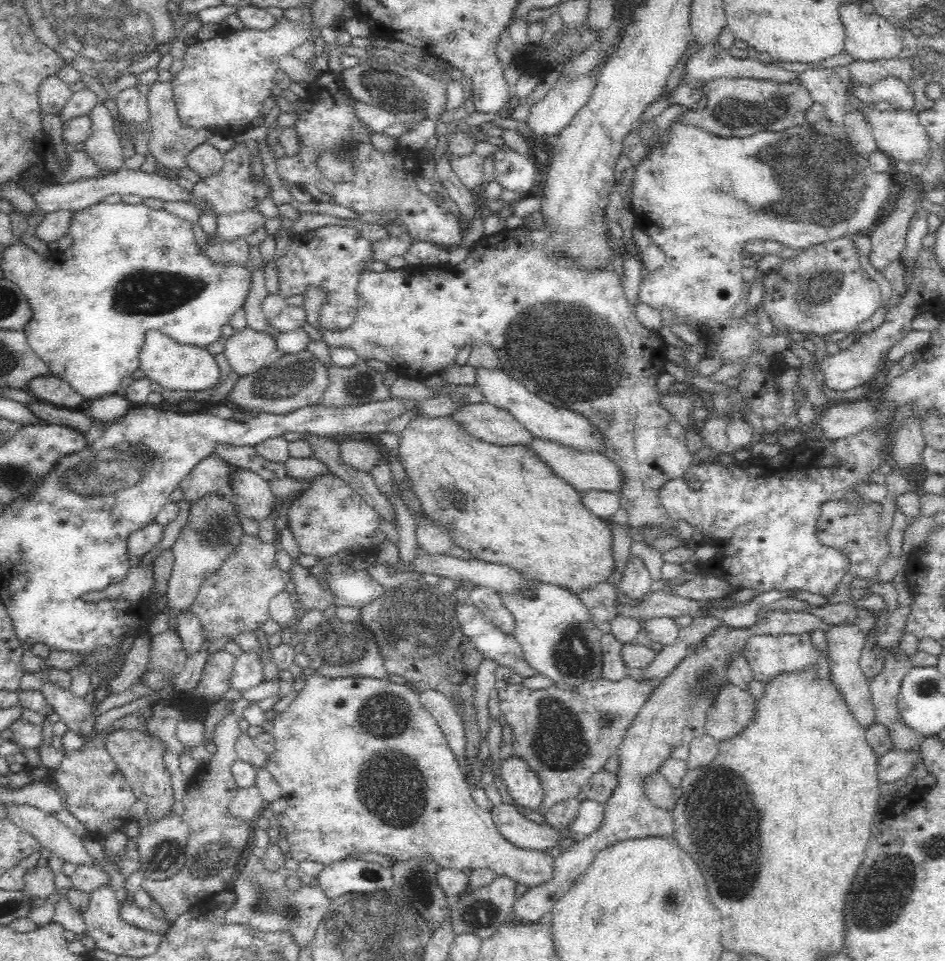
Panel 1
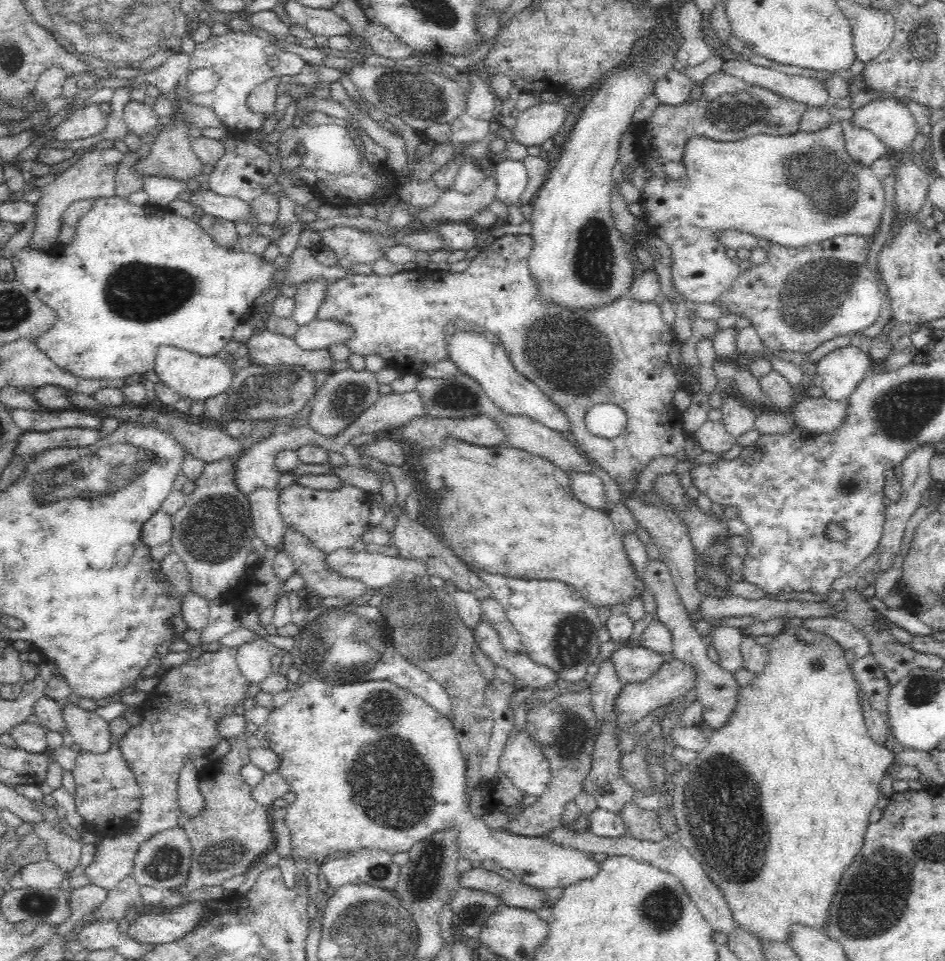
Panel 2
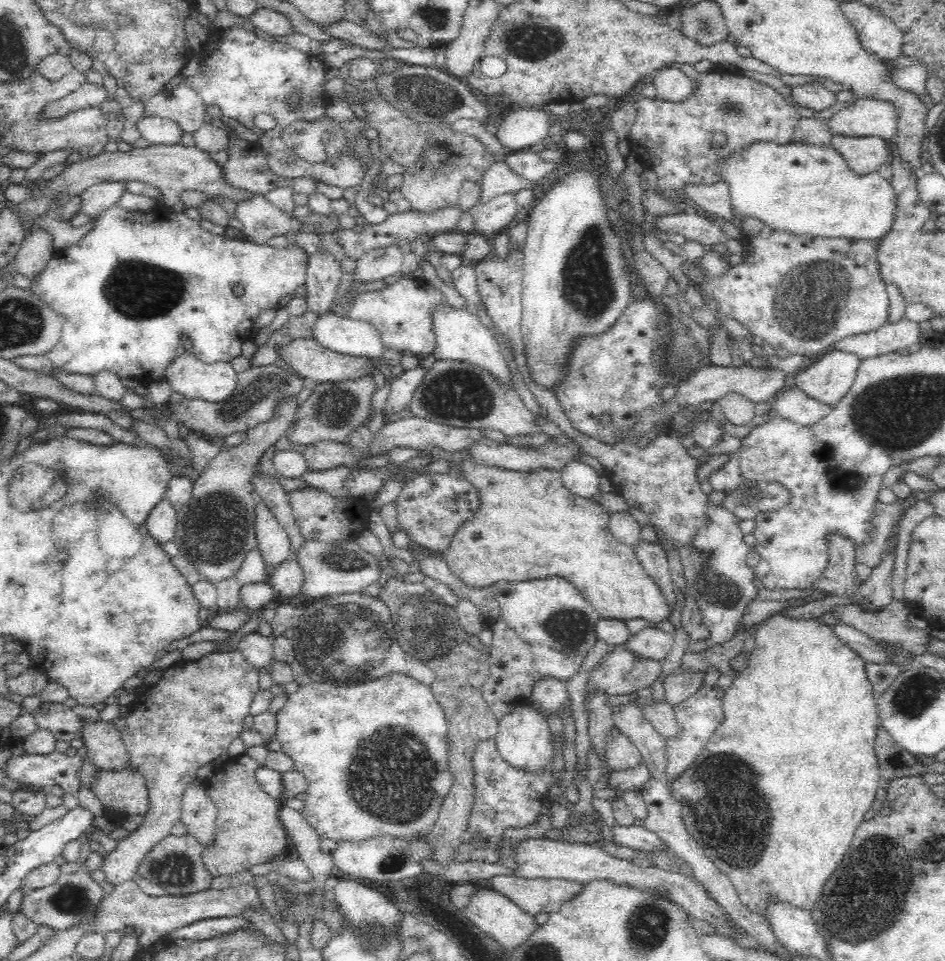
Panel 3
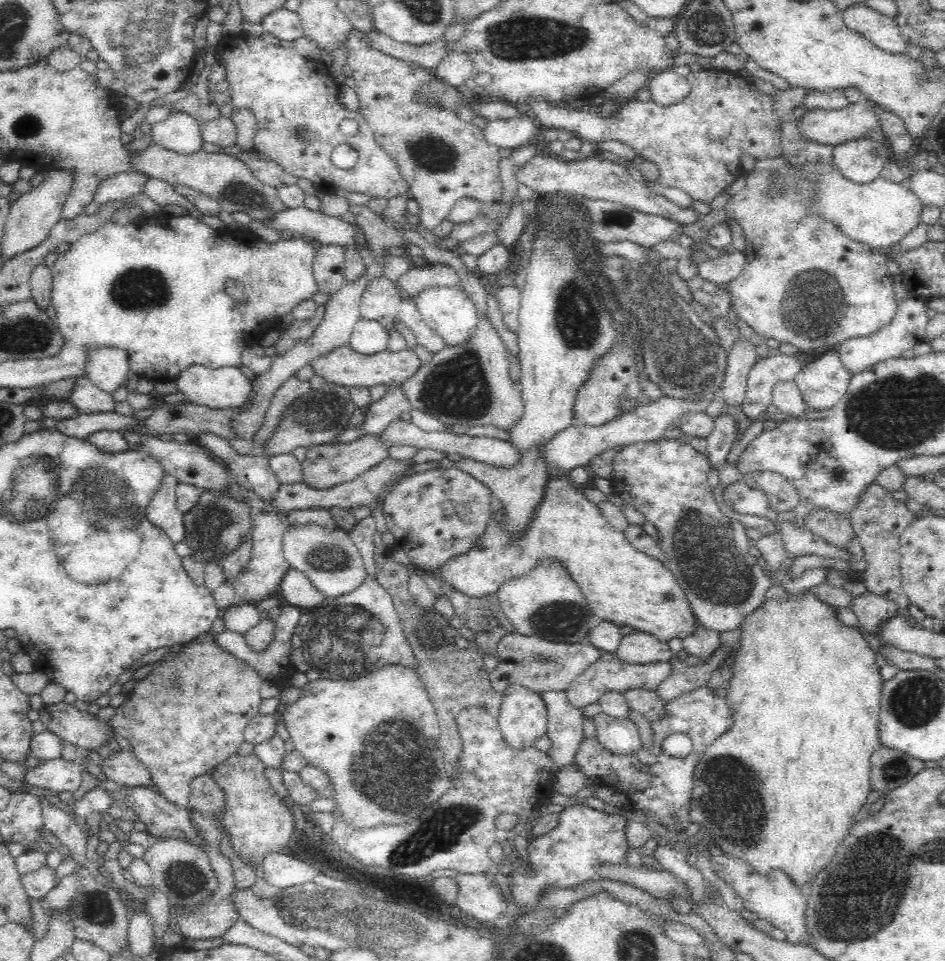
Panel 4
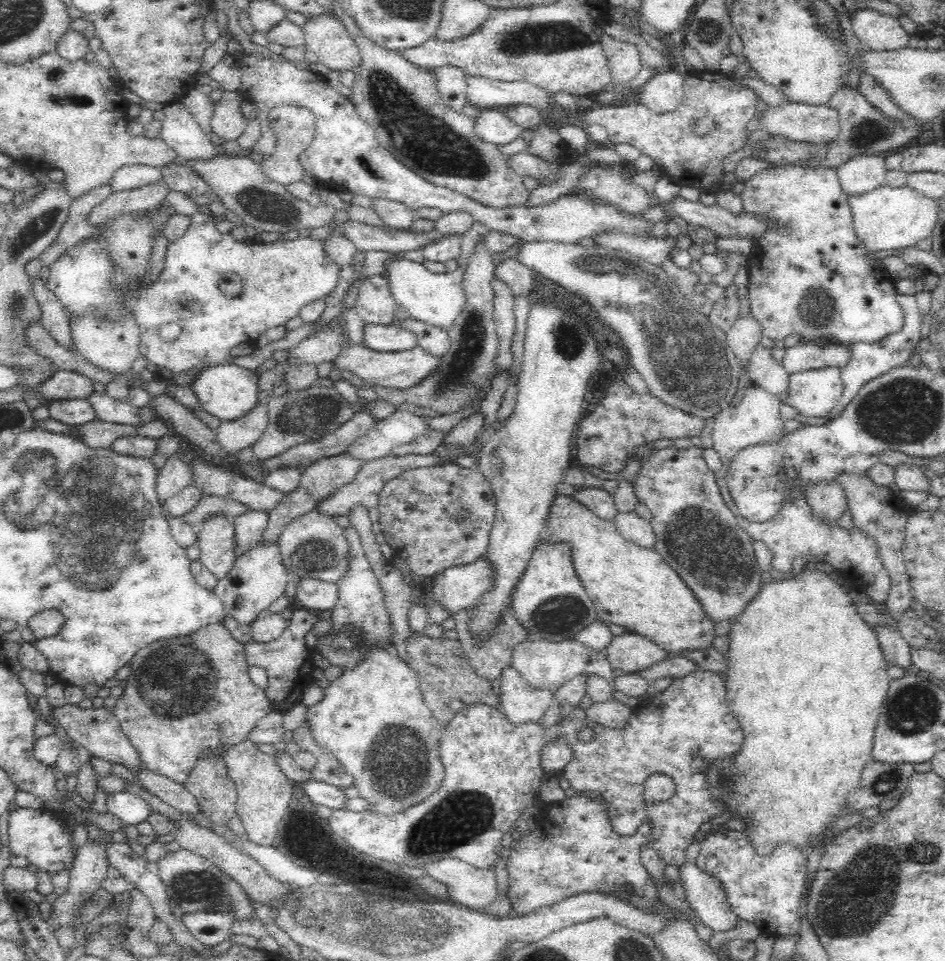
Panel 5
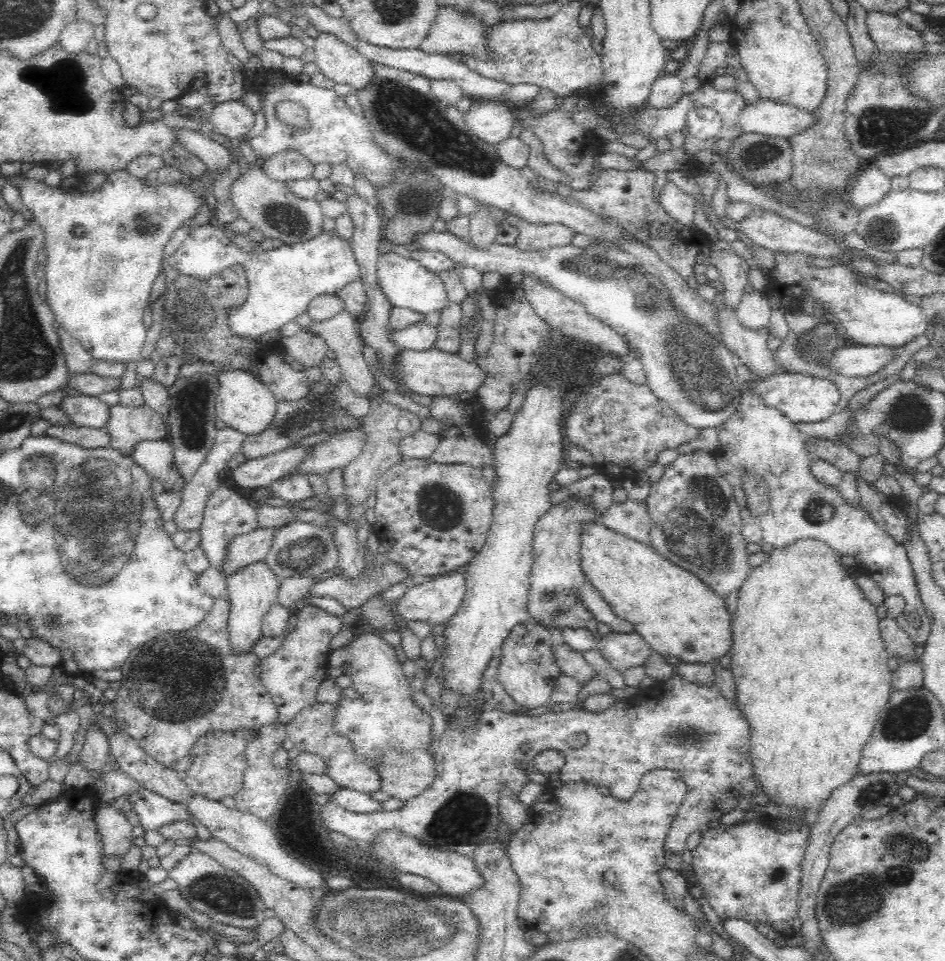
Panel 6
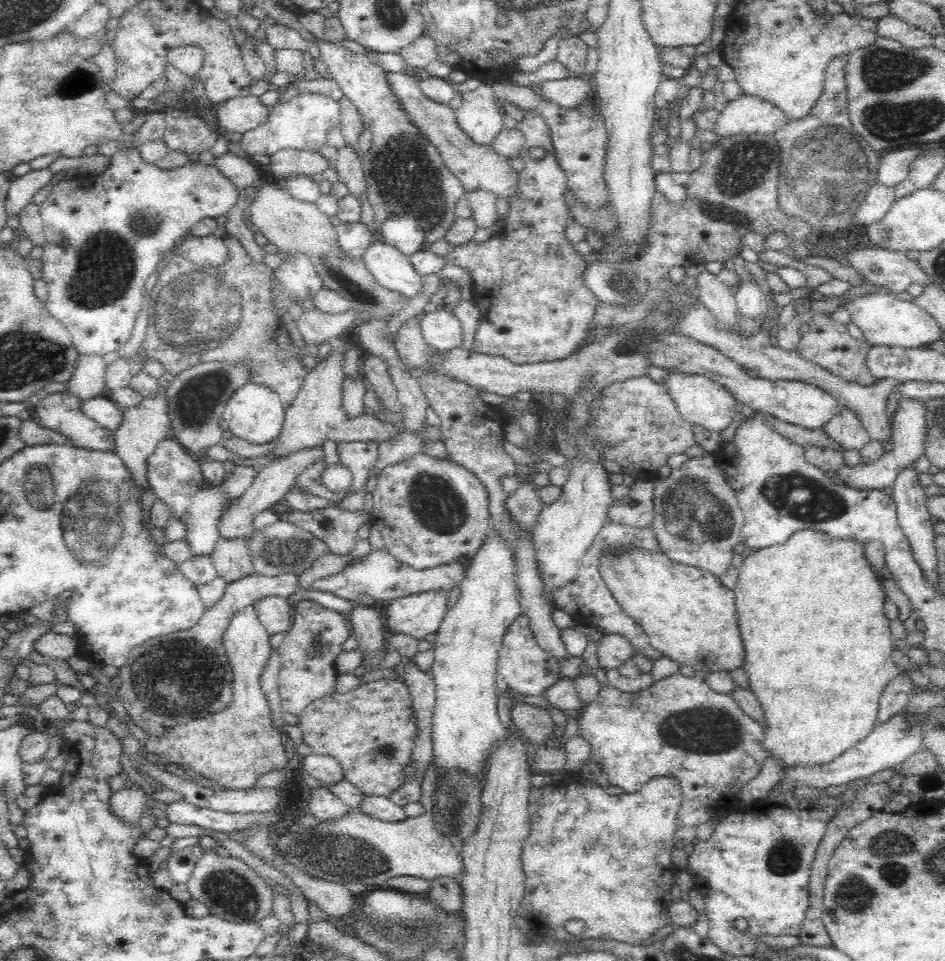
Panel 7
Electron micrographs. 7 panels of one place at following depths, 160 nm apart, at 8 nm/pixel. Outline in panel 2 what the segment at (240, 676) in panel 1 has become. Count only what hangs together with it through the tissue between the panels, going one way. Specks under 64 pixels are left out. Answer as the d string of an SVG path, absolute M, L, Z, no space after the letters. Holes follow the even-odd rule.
M252 640L237 647L236 665L248 683L262 682L270 672L270 660L276 654L276 647L269 641Z

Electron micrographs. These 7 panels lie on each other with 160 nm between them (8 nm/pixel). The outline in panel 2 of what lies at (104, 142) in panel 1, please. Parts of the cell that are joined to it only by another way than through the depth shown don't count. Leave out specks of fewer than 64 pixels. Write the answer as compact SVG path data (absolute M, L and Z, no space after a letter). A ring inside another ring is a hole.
M114 146L103 149L92 148L90 151L82 152L82 156L74 164L70 164L51 184L40 189L41 199L36 213L36 229L29 246L44 252L53 245L54 247L58 245L56 237L63 226L60 218L62 218L62 212L71 203L84 199L95 199L98 196L114 196L115 176L122 157L122 152Z

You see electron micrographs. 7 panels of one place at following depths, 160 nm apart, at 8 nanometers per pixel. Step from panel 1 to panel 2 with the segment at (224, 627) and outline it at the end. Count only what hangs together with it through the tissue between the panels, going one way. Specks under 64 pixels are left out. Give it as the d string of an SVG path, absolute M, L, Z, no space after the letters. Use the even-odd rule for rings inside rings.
M283 540L278 546L267 546L264 556L246 568L240 584L231 592L223 594L226 601L234 605L234 609L242 613L260 614L275 602L278 594L284 592L286 581L276 576L273 564L274 557L280 550L283 550Z

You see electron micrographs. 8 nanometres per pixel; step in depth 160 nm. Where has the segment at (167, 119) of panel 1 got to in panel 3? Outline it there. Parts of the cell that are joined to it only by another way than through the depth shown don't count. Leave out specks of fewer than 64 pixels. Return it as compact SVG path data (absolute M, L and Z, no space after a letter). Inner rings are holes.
M176 142L176 144L160 144L146 148L133 147L129 152L102 151L98 156L88 157L79 162L74 158L73 161L70 159L69 167L48 181L48 186L42 190L42 198L34 200L34 197L30 197L21 203L10 203L10 206L13 206L13 210L17 212L17 217L24 225L24 229L30 233L35 228L34 224L28 220L32 220L34 216L46 214L46 208L50 208L52 196L56 196L56 194L75 194L78 196L89 186L95 184L103 182L124 183L130 180L146 182L155 186L163 194L163 207L169 210L176 208L178 212L182 208L179 196L183 190L200 190L200 192L205 192L209 198L225 196L234 200L235 203L248 200L255 195L226 183L222 166L218 167L208 153L201 152L194 145L185 147L182 142Z

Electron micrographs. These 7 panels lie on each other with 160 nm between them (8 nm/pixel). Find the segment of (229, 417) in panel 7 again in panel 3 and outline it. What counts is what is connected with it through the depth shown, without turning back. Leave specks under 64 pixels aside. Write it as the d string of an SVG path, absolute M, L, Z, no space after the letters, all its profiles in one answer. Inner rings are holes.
M188 351L168 364L164 376L174 392L208 402L226 400L238 380L238 373L228 361L206 364Z

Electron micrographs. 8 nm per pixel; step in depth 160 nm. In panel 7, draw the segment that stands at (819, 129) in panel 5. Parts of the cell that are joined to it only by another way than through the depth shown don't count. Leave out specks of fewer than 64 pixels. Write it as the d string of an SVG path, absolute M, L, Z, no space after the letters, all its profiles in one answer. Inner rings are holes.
M740 96L722 105L713 128L720 136L769 135L790 122L774 103L754 96Z

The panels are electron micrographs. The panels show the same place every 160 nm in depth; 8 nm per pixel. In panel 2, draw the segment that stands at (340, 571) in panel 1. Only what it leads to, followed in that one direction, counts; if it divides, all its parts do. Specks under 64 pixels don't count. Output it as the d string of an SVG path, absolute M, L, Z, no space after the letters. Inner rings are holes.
M292 528L285 531L283 550L290 555L295 569L304 577L304 587L315 590L320 597L333 596L350 602L354 598L362 597L368 590L362 582L336 575L326 565L327 554L314 547L306 536Z

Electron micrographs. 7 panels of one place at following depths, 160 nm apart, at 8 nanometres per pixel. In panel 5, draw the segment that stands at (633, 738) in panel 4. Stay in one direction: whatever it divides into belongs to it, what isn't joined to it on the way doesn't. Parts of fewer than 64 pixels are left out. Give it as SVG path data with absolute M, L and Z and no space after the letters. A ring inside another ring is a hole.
M615 699L591 702L584 707L584 711L590 720L616 731L623 729L627 720L634 714L629 706L624 706Z

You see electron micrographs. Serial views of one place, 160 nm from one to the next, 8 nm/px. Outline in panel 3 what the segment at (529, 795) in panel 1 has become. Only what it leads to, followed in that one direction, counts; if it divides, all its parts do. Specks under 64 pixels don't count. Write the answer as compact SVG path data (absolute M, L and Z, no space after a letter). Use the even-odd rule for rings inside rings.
M529 703L517 707L514 712L510 712L499 722L499 729L494 739L498 754L514 768L524 769L530 773L549 770L550 764L553 762L554 751L546 718L529 708Z

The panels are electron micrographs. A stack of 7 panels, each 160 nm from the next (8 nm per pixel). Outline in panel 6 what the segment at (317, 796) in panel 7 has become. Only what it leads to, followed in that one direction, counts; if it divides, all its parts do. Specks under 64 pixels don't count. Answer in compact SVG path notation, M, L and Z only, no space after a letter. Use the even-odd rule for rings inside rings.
M675 674L668 680L656 681L650 687L639 688L635 695L626 697L625 699L618 699L615 703L616 704L611 705L610 708L607 708L606 712L602 713L587 712L581 708L570 712L552 712L542 714L542 716L532 716L532 718L530 718L530 716L502 712L497 709L487 709L485 712L482 712L482 715L478 716L476 726L474 726L474 728L468 728L468 730L459 730L459 728L455 726L454 721L451 721L448 723L448 726L446 726L445 731L438 738L438 740L434 741L433 745L431 746L431 752L433 753L435 760L435 779L433 780L433 783L430 784L424 792L422 792L422 794L411 798L409 801L402 804L401 807L389 811L372 810L372 812L354 812L345 809L344 807L340 807L340 805L332 803L332 801L328 801L326 806L320 808L322 822L324 822L324 826L326 826L328 830L340 832L362 845L367 844L367 846L370 846L370 844L374 843L375 838L378 836L378 832L396 829L396 831L400 831L404 833L404 835L414 836L414 839L418 839L420 843L424 843L424 845L428 845L428 847L453 849L454 851L458 851L458 853L462 853L462 855L470 857L470 859L473 860L475 850L488 837L502 836L502 834L506 832L506 824L502 823L501 816L499 816L499 798L501 797L501 792L508 787L510 792L513 792L514 799L518 799L518 795L522 788L532 782L532 780L529 779L527 769L535 766L533 763L534 757L543 750L556 749L562 751L566 757L560 776L560 779L564 785L583 782L598 786L606 786L606 788L609 788L610 794L613 797L616 797L616 799L628 800L631 796L634 796L634 793L638 790L642 776L644 776L648 771L652 771L654 769L670 769L679 772L682 780L686 783L686 794L682 804L678 806L675 818L672 822L670 822L670 828L668 828L668 832L664 840L665 855L667 857L671 854L682 854L682 852L687 849L686 840L688 840L688 835L691 832L702 830L708 825L709 822L719 820L721 816L724 816L724 814L728 814L728 812L734 810L741 799L745 798L748 794L752 794L752 792L754 792L759 786L759 784L756 783L756 779L754 779L752 763L750 763L750 727L748 727L748 721L743 713L735 706L735 704L728 700L714 683L700 685L687 681L679 674ZM578 732L584 732L584 734L588 735L588 742L581 749L574 748L569 743L570 736L574 734L576 735ZM522 742L528 742L528 744L530 744L529 753L523 754L519 751L520 744L522 744Z

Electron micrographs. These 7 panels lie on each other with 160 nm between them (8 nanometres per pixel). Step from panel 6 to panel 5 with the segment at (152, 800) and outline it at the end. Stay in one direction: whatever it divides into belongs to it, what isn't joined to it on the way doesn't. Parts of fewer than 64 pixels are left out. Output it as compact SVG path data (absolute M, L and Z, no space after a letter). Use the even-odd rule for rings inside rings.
M112 792L106 797L108 812L126 824L137 825L148 818L152 812L150 804L138 796L122 792Z

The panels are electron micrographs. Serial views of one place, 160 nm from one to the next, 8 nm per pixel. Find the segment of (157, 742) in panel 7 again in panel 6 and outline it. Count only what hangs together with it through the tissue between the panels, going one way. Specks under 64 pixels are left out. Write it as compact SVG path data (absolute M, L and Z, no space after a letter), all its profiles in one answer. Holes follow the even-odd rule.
M266 560L250 564L225 576L226 599L230 602L228 631L231 648L237 652L252 652L254 642L261 637L261 622L268 609L276 604L281 578L274 575ZM236 729L234 732L212 731L202 735L190 748L194 756L191 767L182 774L182 781L194 794L222 802L224 797L234 798L242 790L242 774L246 769L244 752L252 736L250 729Z

